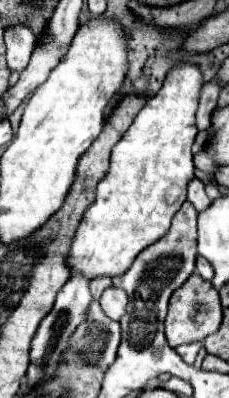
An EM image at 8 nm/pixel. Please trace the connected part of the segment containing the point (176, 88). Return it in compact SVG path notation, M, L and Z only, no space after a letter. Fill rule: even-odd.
M173 64L161 90L147 100L119 144L113 146L111 168L75 232L67 258L71 270L81 270L87 278L117 276L133 264L143 248L169 230L173 214L187 200L187 184L195 172L193 142L199 132L195 114L203 84L199 64Z

